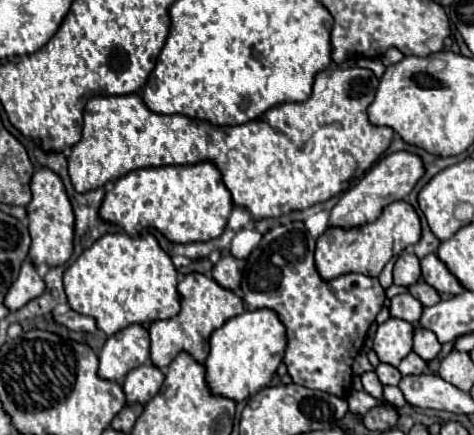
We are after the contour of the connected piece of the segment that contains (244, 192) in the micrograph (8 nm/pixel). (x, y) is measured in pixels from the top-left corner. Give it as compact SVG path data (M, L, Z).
M336 66L334 70L326 68L322 72L316 74L314 78L314 90L312 90L312 96L304 102L286 102L286 104L278 104L274 108L268 110L266 116L258 118L258 120L250 120L246 124L238 124L238 126L212 126L210 122L206 120L192 120L184 114L170 114L170 116L164 116L164 114L156 114L152 110L146 108L146 104L142 102L142 98L138 94L126 94L126 96L96 96L92 100L88 100L86 104L86 110L84 110L84 128L82 128L82 140L78 144L72 146L72 152L68 156L68 174L70 174L70 180L72 180L72 186L76 188L76 192L90 192L90 190L96 190L100 186L104 186L106 182L110 180L118 180L122 174L130 172L130 170L136 170L136 168L148 168L148 166L164 166L164 164L192 164L192 162L198 162L198 160L216 160L222 164L222 176L224 176L224 184L226 188L230 190L232 194L232 200L236 206L244 206L254 218L276 218L280 214L286 214L286 212L292 212L292 210L304 210L304 208L310 208L318 202L326 202L330 200L332 196L340 194L346 190L348 186L348 180L360 172L366 172L378 158L380 154L390 146L392 142L392 136L394 136L394 130L388 128L388 126L374 126L370 124L368 120L368 114L366 114L366 108L370 106L370 102L374 100L374 92L376 92L376 86L378 86L378 78L374 76L372 70L366 70L366 68L360 68L360 66Z

